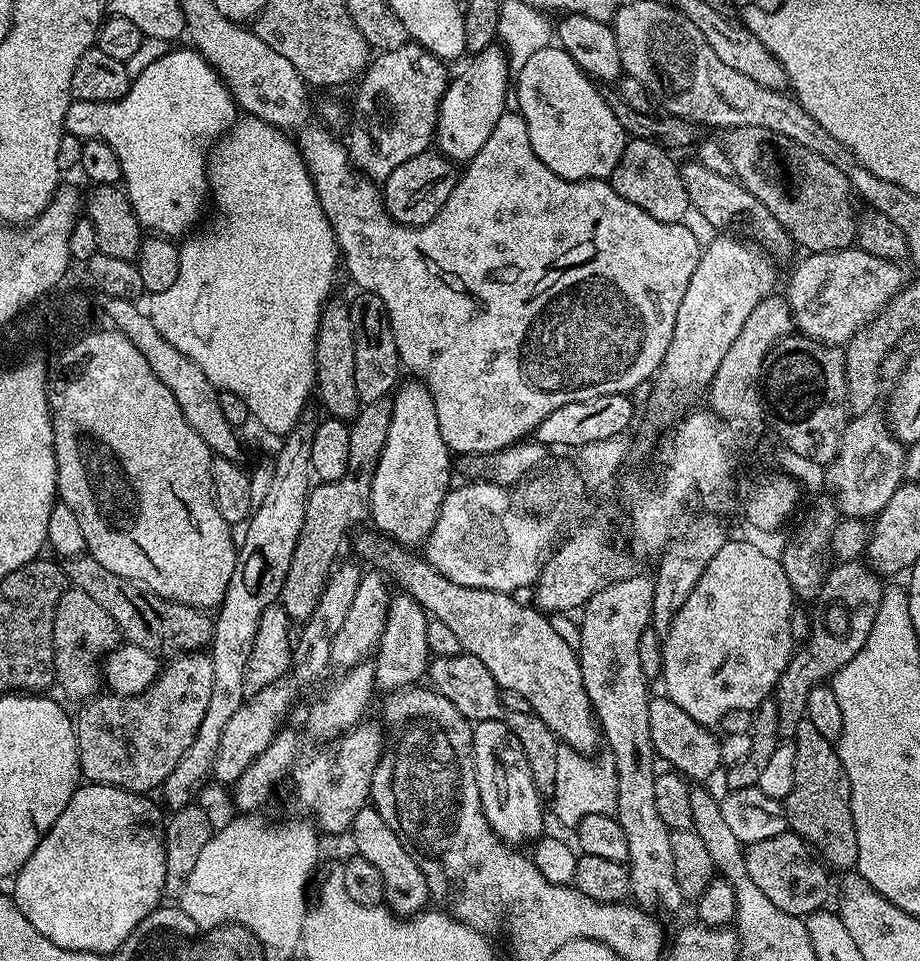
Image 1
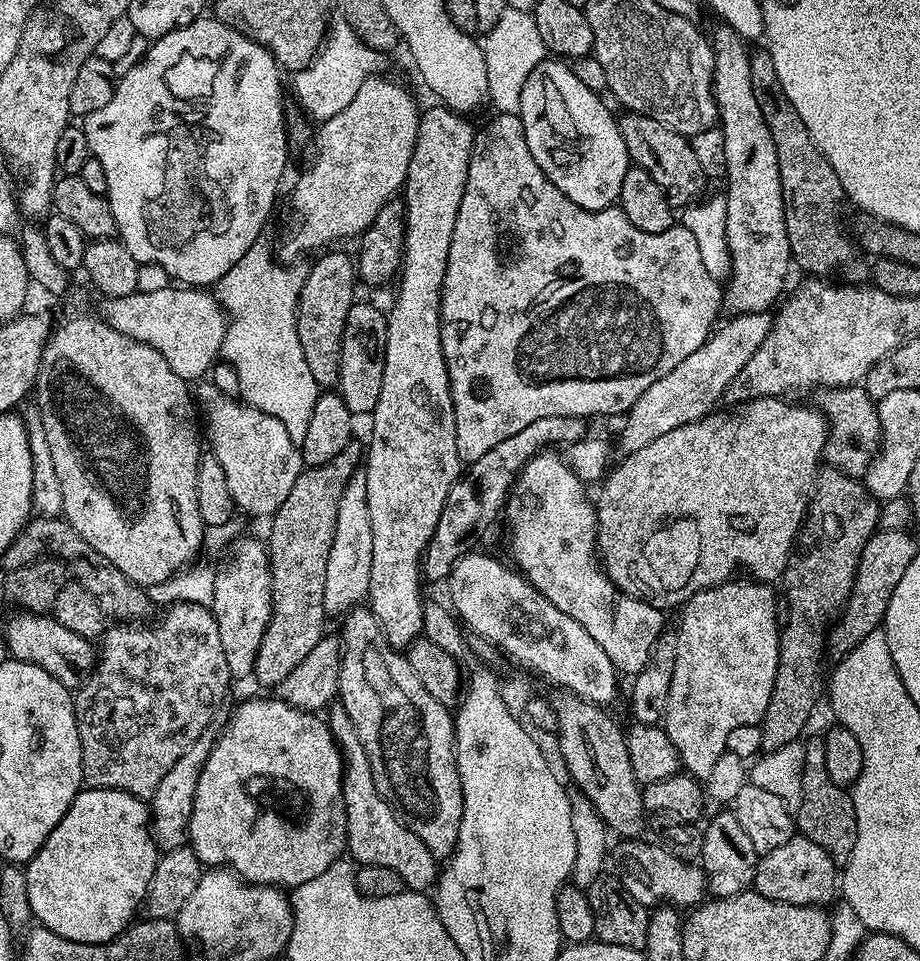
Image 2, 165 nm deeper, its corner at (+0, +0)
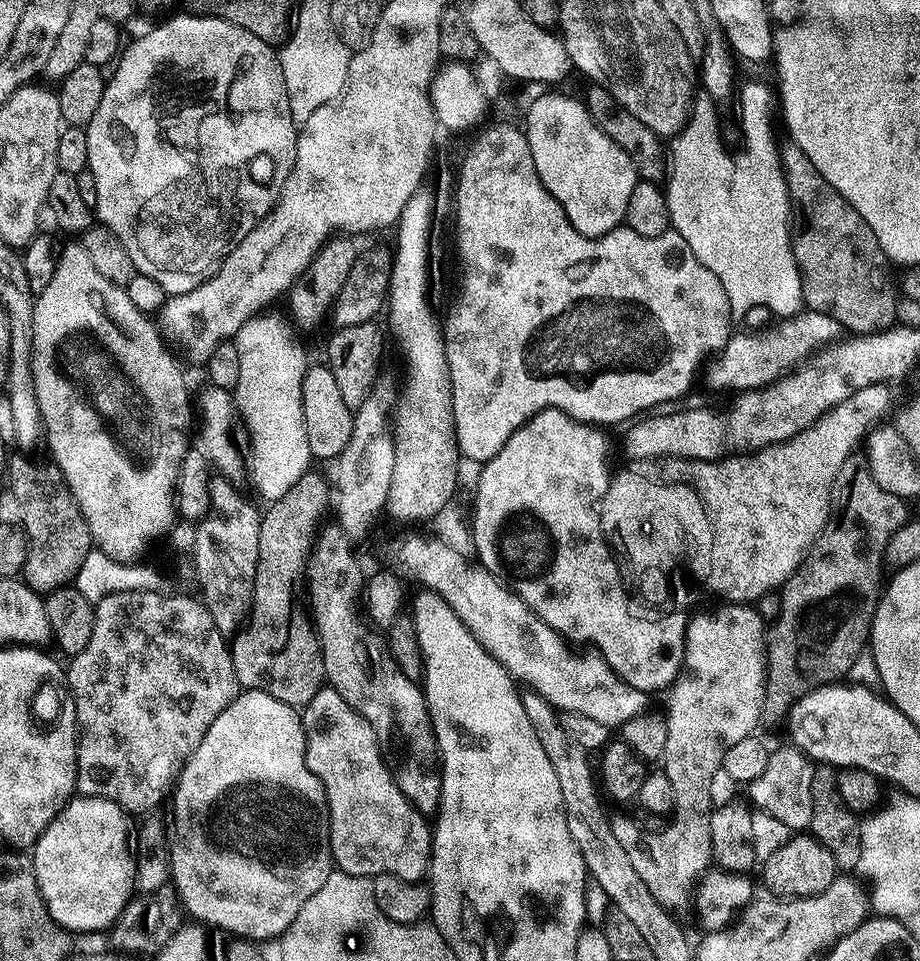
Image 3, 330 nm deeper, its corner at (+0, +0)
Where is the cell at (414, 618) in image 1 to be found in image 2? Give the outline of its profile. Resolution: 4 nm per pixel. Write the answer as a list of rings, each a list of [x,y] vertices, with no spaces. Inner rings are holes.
[[[437,106],[421,115],[420,125],[416,131],[416,145],[414,154],[410,158],[408,173],[404,179],[402,189],[402,203],[404,205],[404,255],[398,268],[398,281],[400,289],[396,292],[396,301],[392,304],[392,312],[387,313],[388,325],[386,326],[386,366],[382,370],[382,390],[378,394],[378,406],[370,413],[372,420],[372,445],[366,448],[366,463],[362,471],[366,478],[366,502],[370,506],[370,530],[374,530],[374,558],[370,558],[370,586],[366,597],[367,603],[372,609],[374,618],[382,626],[390,646],[397,650],[407,649],[413,644],[424,630],[424,605],[420,600],[420,584],[422,585],[422,561],[424,551],[434,534],[434,526],[438,526],[438,518],[442,518],[442,506],[446,506],[446,494],[450,494],[450,486],[460,476],[462,461],[458,458],[458,446],[456,445],[456,419],[454,418],[454,406],[452,405],[452,391],[450,390],[450,378],[446,358],[442,350],[442,338],[440,337],[440,297],[444,287],[444,277],[448,275],[448,261],[452,254],[452,239],[454,238],[454,222],[458,218],[458,210],[462,206],[462,194],[466,190],[466,174],[472,157],[472,142],[474,139],[474,127],[468,121],[467,115],[453,112],[445,106]]]

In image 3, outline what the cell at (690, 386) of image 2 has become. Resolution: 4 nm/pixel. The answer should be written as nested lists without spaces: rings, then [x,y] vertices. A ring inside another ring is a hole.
[[[804,310],[791,318],[781,319],[777,324],[780,324],[777,328],[772,328],[761,336],[747,336],[740,331],[729,336],[726,346],[717,357],[716,369],[712,372],[713,386],[737,388],[736,392],[740,394],[762,389],[780,380],[785,374],[791,373],[797,366],[803,365],[817,349],[824,346],[824,336],[832,336],[832,332],[839,335],[843,333],[841,324],[835,322],[834,318],[811,310]]]

